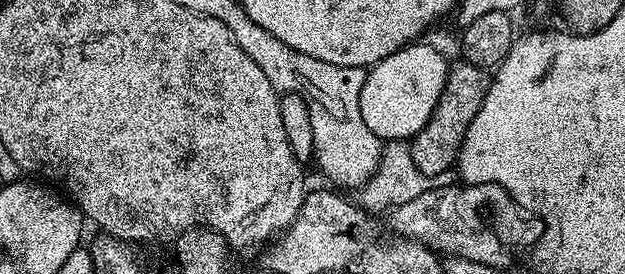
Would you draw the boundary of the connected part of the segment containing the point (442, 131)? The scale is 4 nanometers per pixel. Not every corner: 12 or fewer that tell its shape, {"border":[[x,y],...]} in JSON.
{"border":[[465,60],[449,67],[428,124],[409,139],[431,180],[455,169],[491,79]]}

